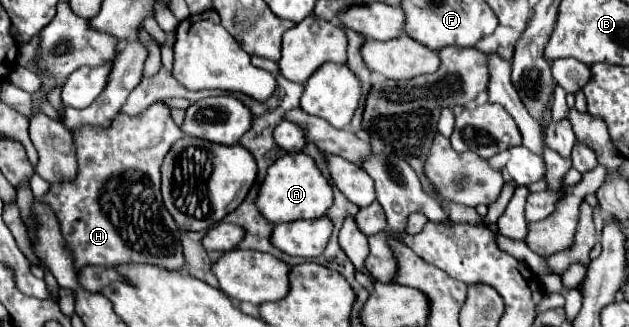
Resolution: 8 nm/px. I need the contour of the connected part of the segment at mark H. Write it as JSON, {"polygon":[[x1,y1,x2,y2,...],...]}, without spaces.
{"polygon":[[163,102,147,108,139,120,117,114,109,130,83,128,75,132,79,174,73,182,51,184,49,192,39,198,51,206,61,222,63,236,69,250,75,256,75,268,81,270,85,264,153,264,165,270,179,270,183,266,183,248,175,220,167,212,161,200,161,178,159,168,171,146,183,136,181,128,171,120,171,108]]}

